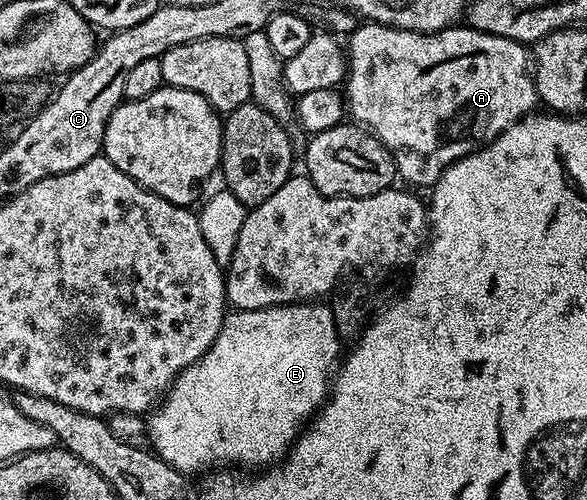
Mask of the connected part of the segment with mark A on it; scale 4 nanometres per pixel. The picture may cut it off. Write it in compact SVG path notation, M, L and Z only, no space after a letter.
M363 22L356 27L355 31L350 33L349 39L345 44L345 55L347 57L347 74L345 77L345 108L349 113L350 119L354 123L365 126L368 132L372 132L374 136L379 139L390 151L391 157L395 160L395 167L398 175L403 176L411 184L427 184L426 186L433 186L441 178L443 171L448 168L453 162L457 162L461 158L465 158L470 152L475 152L479 148L484 148L486 144L491 144L495 141L499 135L505 131L509 126L513 126L517 121L523 119L524 116L530 116L536 111L535 104L540 103L539 91L535 88L535 77L533 75L533 64L529 59L529 52L524 45L520 44L517 40L510 40L509 38L501 38L500 36L494 36L488 32L478 32L476 28L470 26L452 26L441 30L440 32L410 32L409 30L401 30L400 28L391 28L388 24L373 24L370 22Z

